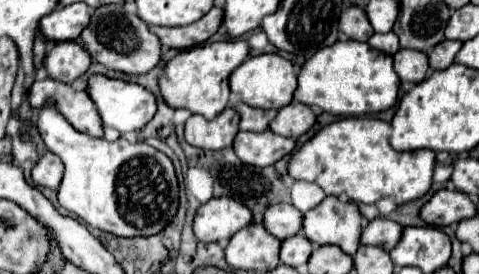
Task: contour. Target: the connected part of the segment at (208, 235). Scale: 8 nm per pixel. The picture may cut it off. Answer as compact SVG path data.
M212 198L202 204L194 218L194 234L200 242L228 242L240 228L252 224L252 212L234 198Z

